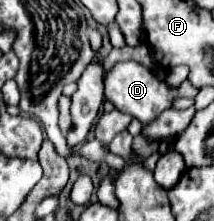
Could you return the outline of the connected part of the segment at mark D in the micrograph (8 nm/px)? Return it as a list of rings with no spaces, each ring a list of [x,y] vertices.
[[[124,61],[116,63],[114,69],[104,77],[104,97],[116,105],[118,111],[128,113],[142,121],[142,125],[148,125],[154,121],[162,111],[170,109],[174,99],[178,97],[190,97],[194,99],[194,85],[190,81],[184,81],[180,87],[170,87],[166,81],[160,81],[148,67],[136,63],[136,61]]]

